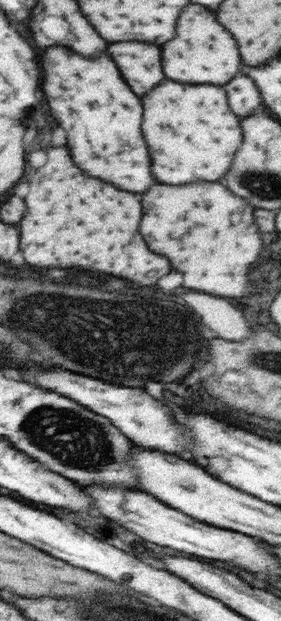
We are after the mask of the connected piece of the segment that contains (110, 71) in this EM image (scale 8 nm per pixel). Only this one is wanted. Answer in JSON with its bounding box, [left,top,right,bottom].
[43,46,157,192]

